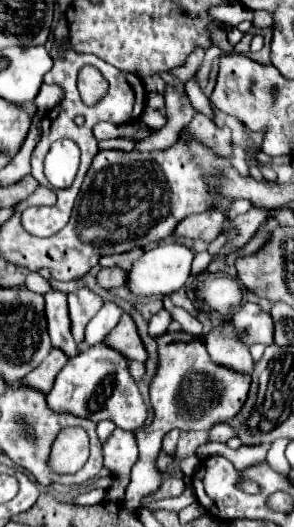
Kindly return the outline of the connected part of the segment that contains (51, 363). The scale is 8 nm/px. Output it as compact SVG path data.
M52 348L50 354L46 356L46 360L44 360L36 370L32 370L22 382L26 382L28 386L38 388L38 390L42 390L42 392L48 392L48 390L52 388L52 384L54 384L56 374L60 372L60 368L62 368L66 362L68 362L68 356L66 356L62 350Z

